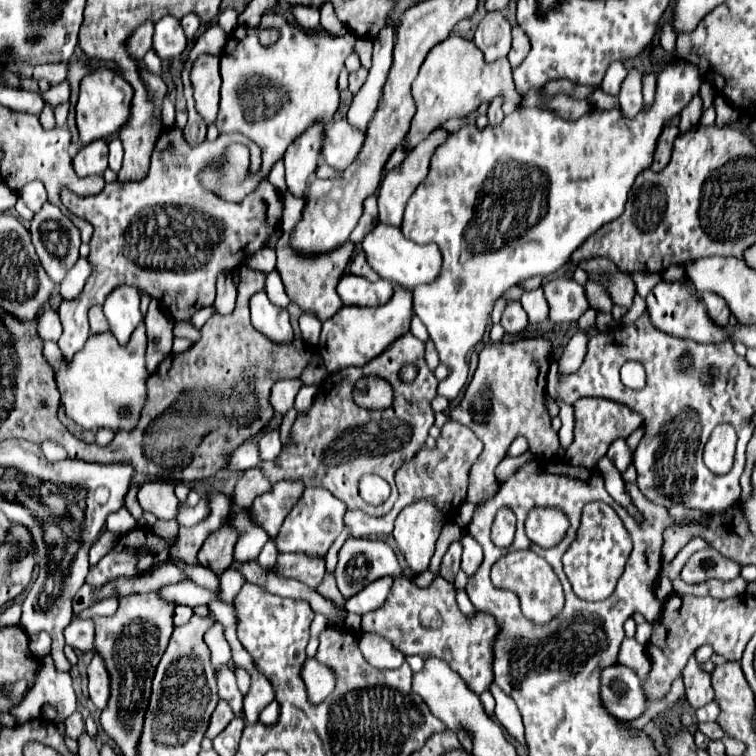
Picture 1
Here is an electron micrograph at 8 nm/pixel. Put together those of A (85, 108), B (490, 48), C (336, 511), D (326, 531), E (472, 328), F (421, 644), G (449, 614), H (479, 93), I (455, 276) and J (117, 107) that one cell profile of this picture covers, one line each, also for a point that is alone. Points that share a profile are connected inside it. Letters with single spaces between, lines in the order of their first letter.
A J
B
C D
E I
F G
H

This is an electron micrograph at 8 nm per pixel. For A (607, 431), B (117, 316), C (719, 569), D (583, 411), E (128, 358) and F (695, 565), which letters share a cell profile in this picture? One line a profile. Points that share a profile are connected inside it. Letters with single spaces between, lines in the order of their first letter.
A D
B
C F
E

